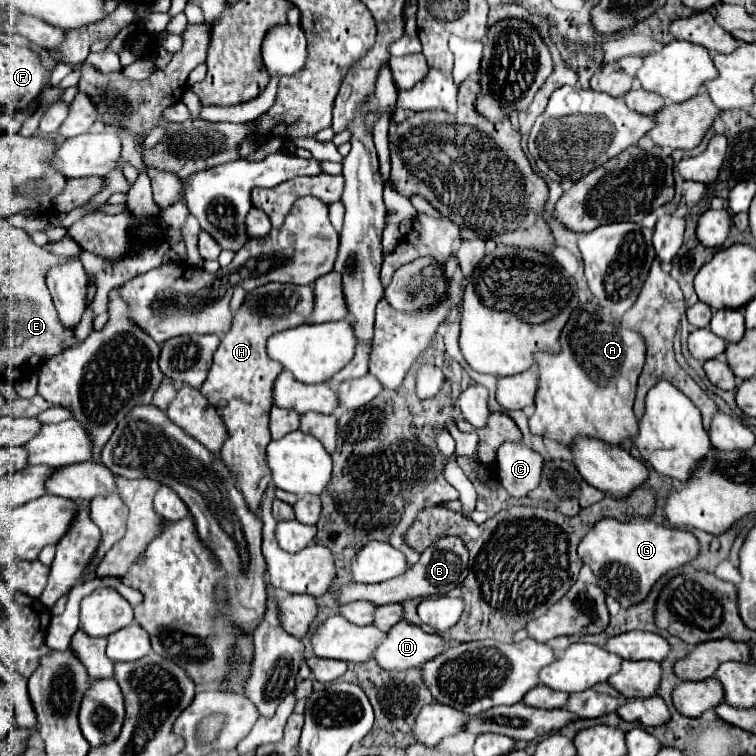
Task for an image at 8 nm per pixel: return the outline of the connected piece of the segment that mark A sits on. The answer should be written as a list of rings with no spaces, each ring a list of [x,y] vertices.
[[[577,306],[561,332],[559,354],[537,354],[539,390],[535,396],[535,414],[529,418],[531,432],[541,438],[551,438],[571,448],[577,436],[597,438],[607,444],[621,446],[637,434],[637,418],[633,414],[633,400],[637,378],[645,362],[645,344],[639,334],[621,328],[611,316],[605,316],[599,306]]]

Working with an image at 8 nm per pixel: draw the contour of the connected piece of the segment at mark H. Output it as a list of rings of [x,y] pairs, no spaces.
[[[271,282],[251,290],[245,296],[243,306],[233,316],[231,330],[223,336],[209,370],[207,380],[201,386],[201,394],[217,408],[223,418],[229,438],[223,444],[221,460],[235,478],[235,486],[241,490],[251,512],[257,514],[263,492],[271,480],[269,466],[265,462],[265,446],[271,442],[269,434],[269,410],[273,406],[273,382],[281,374],[283,366],[267,356],[267,338],[275,332],[305,324],[313,312],[313,288],[297,284]]]

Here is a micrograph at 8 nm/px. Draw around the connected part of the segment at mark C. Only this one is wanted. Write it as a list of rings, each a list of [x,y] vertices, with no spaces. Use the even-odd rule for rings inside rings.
[[[505,442],[497,452],[499,480],[513,498],[523,498],[541,482],[543,458],[519,442]]]

